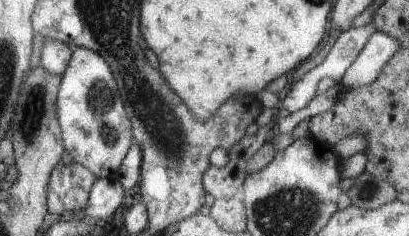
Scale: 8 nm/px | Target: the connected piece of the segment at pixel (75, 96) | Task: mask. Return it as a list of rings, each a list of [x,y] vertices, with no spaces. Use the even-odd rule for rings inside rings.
[[[73,48],[57,93],[57,116],[63,148],[74,162],[88,168],[96,179],[108,178],[120,170],[133,144],[132,126],[111,67],[98,53]]]

